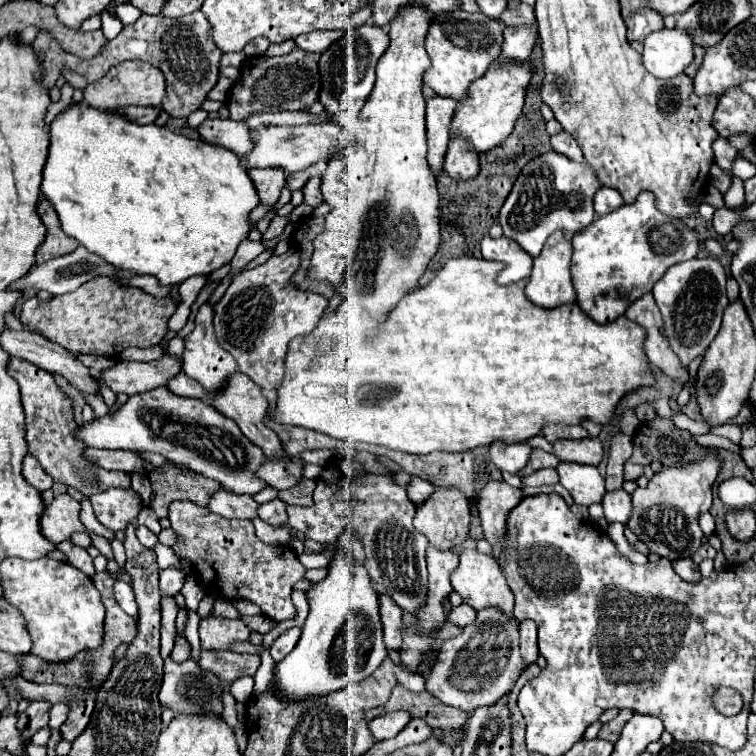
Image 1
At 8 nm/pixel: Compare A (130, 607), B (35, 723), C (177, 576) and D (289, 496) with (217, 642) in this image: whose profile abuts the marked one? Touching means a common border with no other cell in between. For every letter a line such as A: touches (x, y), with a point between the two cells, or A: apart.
A: apart
B: apart
C: apart
D: apart

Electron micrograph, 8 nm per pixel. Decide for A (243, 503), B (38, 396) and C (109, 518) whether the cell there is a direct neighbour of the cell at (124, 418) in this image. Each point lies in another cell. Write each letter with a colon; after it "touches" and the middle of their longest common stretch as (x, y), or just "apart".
A: touches (235, 492)
B: touches (80, 437)
C: apart

